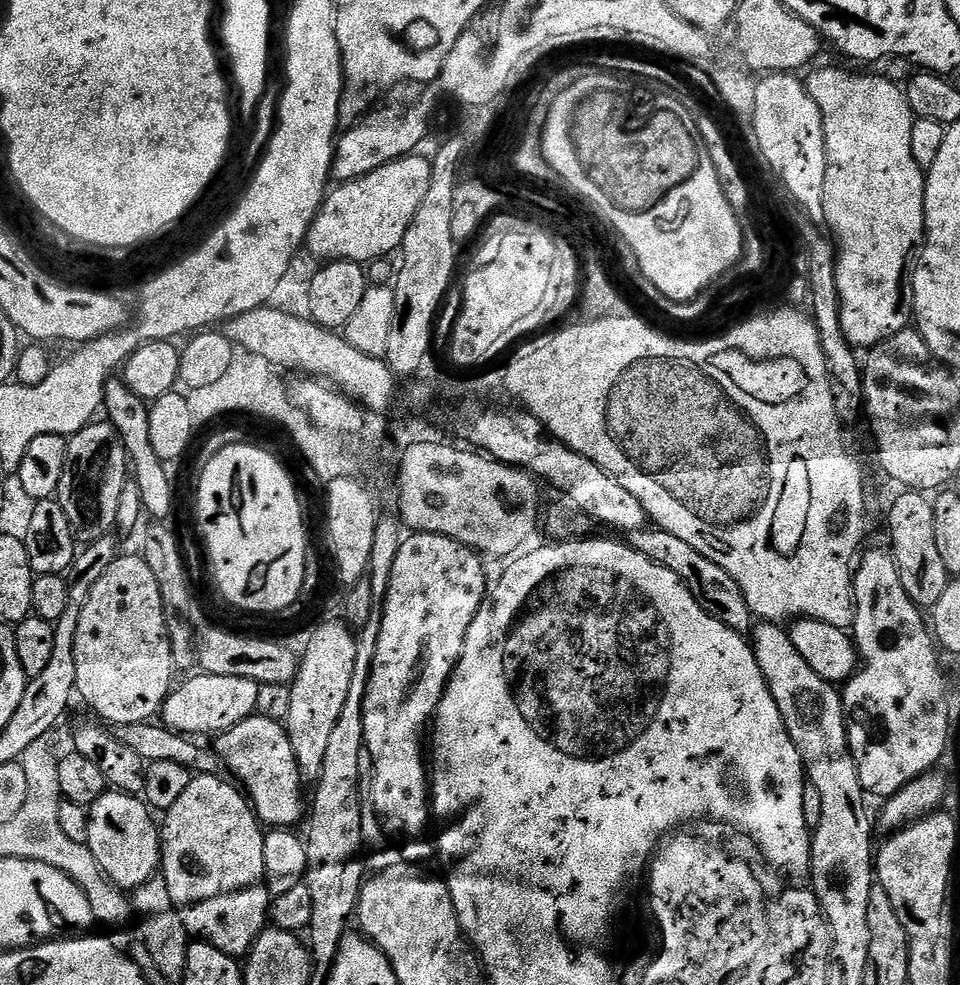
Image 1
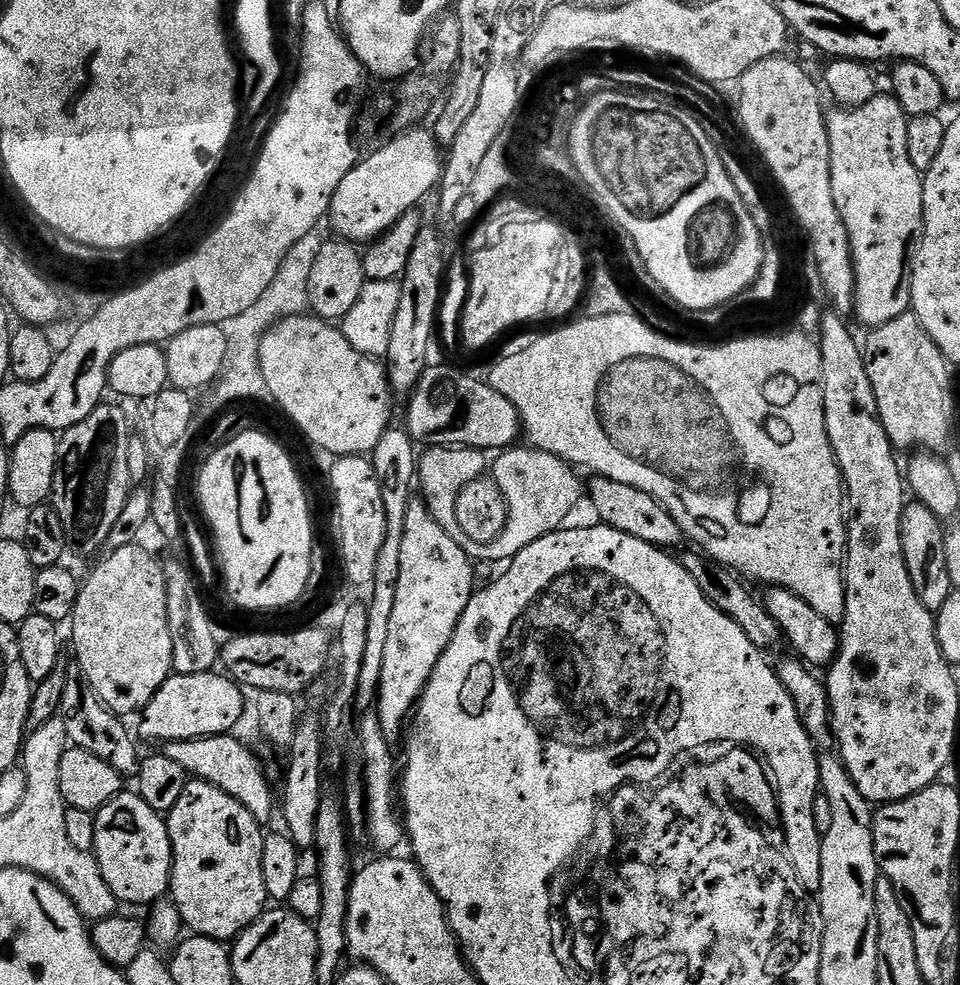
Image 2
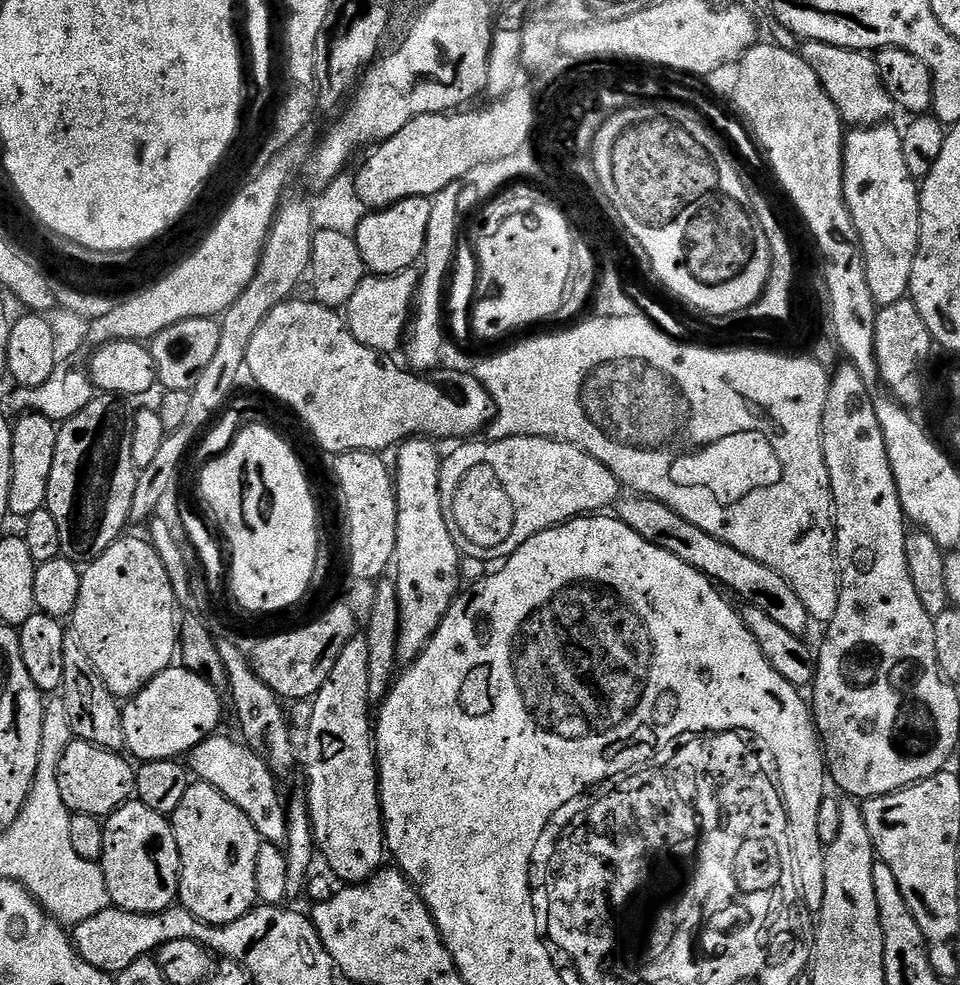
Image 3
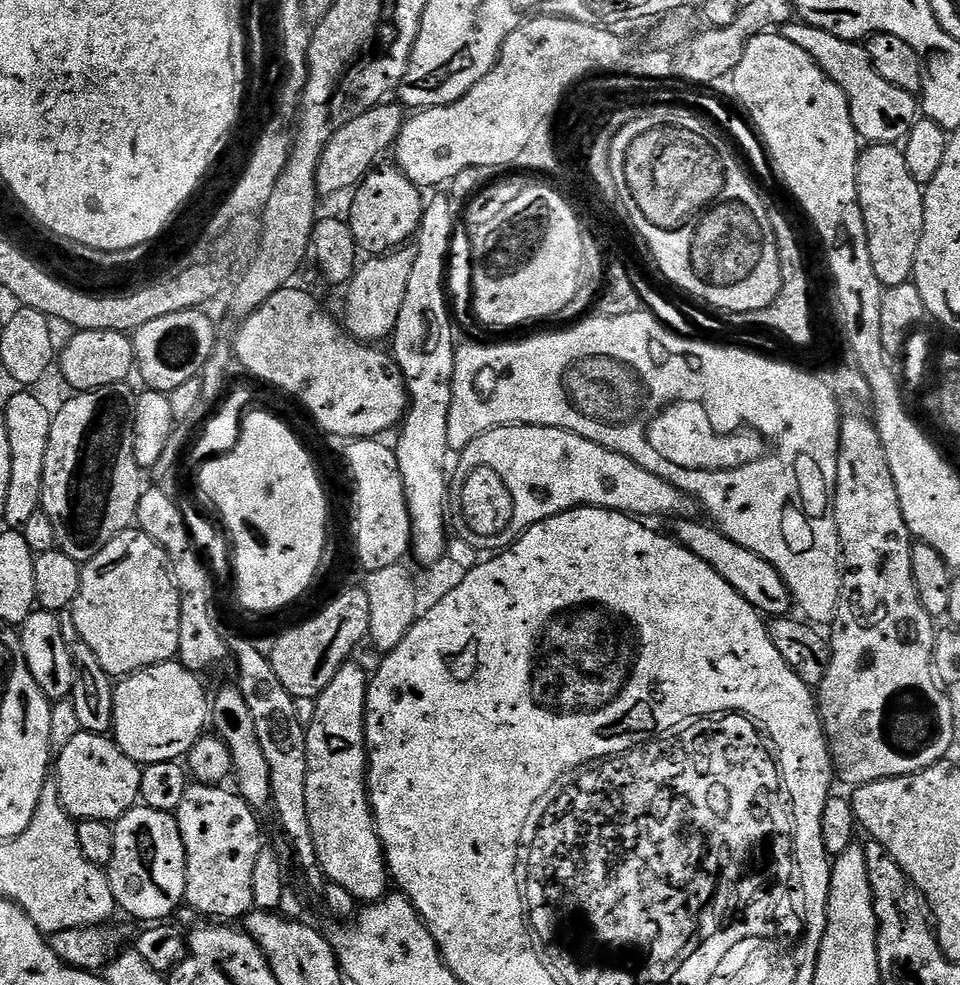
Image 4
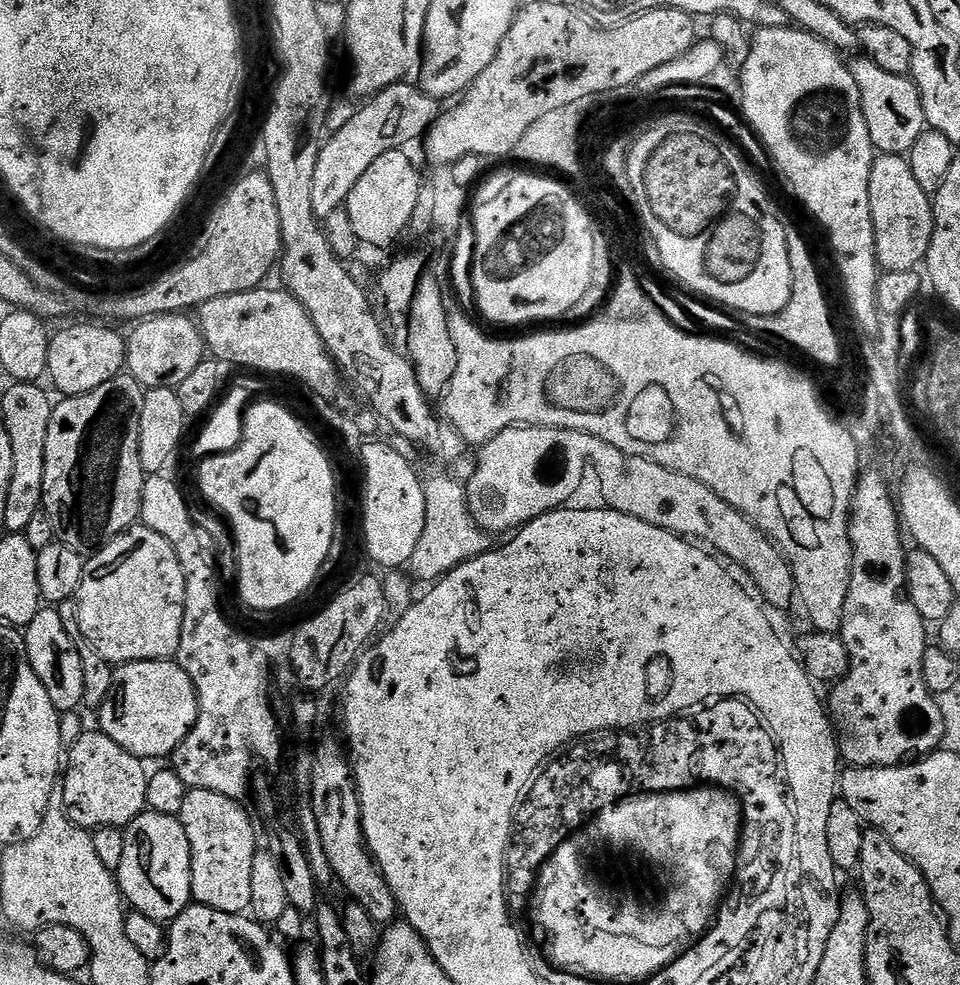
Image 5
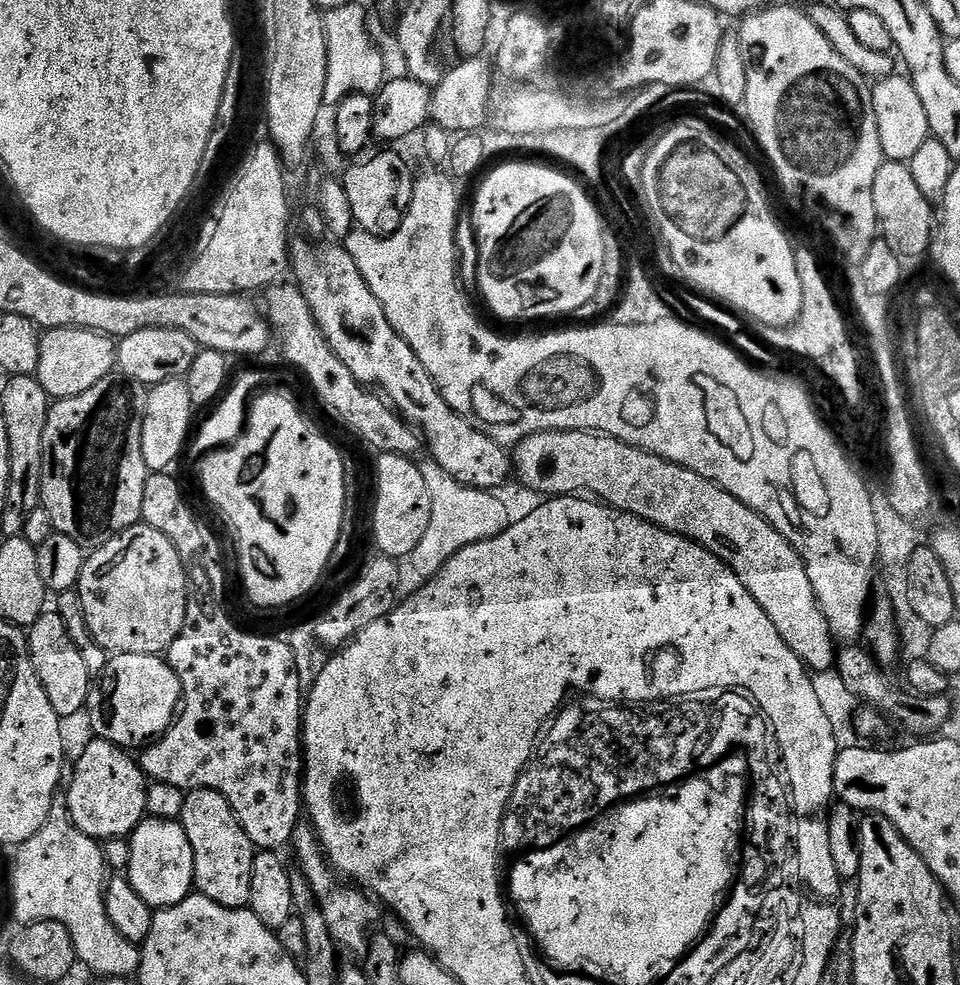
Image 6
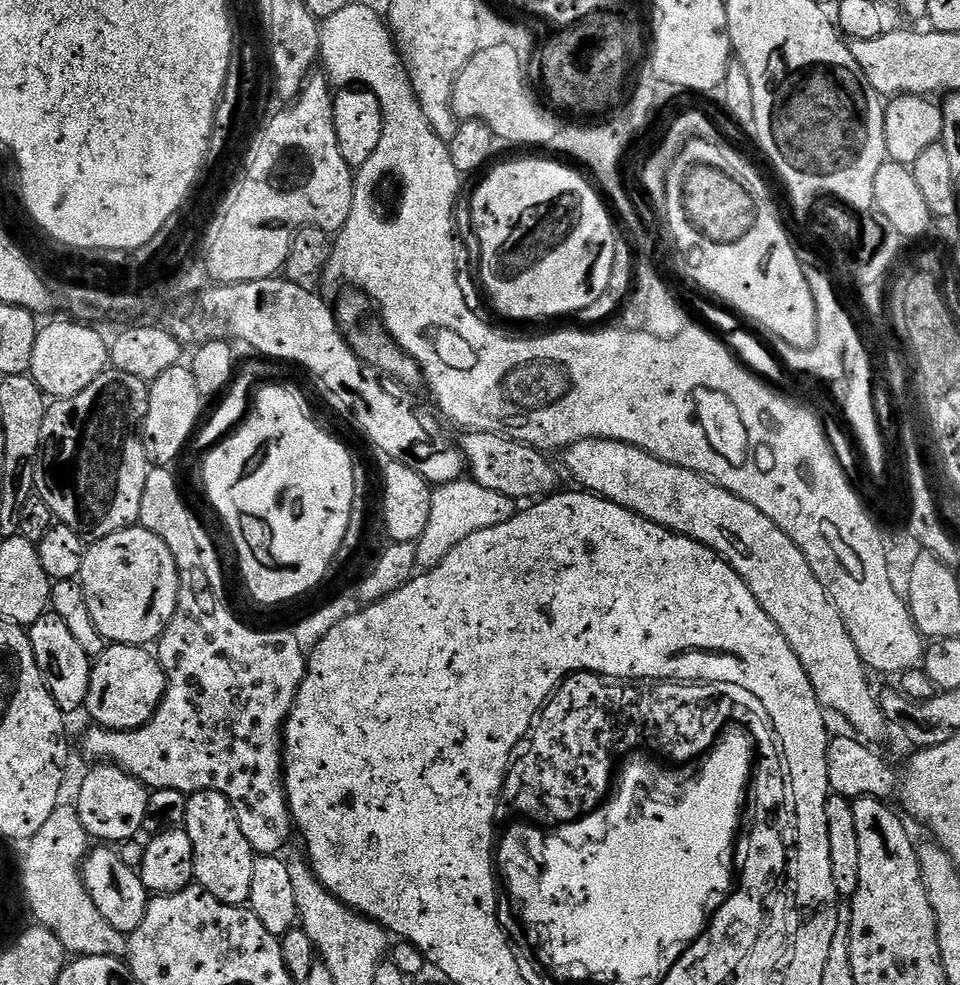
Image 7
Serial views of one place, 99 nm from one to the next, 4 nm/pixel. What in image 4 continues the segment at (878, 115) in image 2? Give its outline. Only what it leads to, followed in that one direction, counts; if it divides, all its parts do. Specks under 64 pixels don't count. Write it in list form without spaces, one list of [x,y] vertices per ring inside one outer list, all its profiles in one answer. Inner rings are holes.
[[[868,144],[860,154],[860,161],[856,167],[856,181],[858,202],[862,210],[862,218],[866,222],[870,262],[874,262],[874,274],[878,274],[878,282],[885,288],[909,283],[912,280],[914,262],[918,254],[918,242],[922,238],[924,188],[918,182],[914,182],[914,177],[906,166],[903,151],[895,144]]]

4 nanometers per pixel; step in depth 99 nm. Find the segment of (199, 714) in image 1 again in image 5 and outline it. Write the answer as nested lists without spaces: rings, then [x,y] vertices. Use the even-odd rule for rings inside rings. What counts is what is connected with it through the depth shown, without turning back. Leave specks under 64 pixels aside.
[[[175,659],[143,660],[119,665],[113,671],[110,690],[98,710],[99,731],[118,742],[122,750],[151,762],[171,757],[198,722],[198,698],[190,674]]]

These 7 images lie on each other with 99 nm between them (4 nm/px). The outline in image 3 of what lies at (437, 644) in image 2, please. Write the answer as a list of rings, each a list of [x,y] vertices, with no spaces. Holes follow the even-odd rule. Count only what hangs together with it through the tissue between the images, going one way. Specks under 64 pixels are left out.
[[[413,438],[399,445],[395,453],[398,538],[394,581],[400,607],[400,633],[397,640],[397,661],[400,662],[411,662],[420,655],[462,588],[462,554],[456,549],[454,538],[450,538],[450,530],[446,526],[440,497],[442,452],[435,446],[431,439]]]

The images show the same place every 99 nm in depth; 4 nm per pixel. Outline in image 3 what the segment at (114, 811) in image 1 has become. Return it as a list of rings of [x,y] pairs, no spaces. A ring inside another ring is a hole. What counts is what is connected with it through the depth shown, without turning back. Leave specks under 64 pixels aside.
[[[139,802],[123,804],[104,820],[106,846],[99,860],[109,898],[127,912],[161,912],[173,907],[180,895],[180,855],[169,817]]]

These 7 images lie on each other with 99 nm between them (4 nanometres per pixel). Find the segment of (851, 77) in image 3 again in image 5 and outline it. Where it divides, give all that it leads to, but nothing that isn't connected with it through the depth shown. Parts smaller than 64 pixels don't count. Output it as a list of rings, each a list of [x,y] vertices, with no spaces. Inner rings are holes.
[[[857,56],[856,61],[851,61],[850,67],[854,82],[858,82],[858,90],[862,94],[862,114],[866,114],[872,147],[885,156],[904,156],[926,131],[918,86],[908,76],[890,74],[867,56]]]

